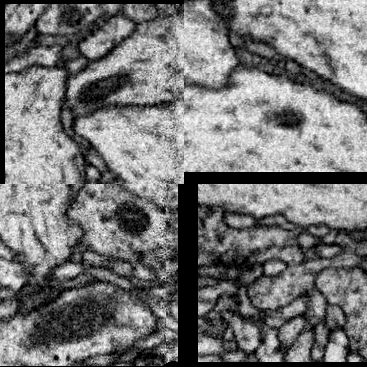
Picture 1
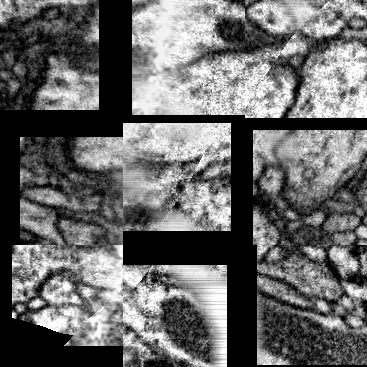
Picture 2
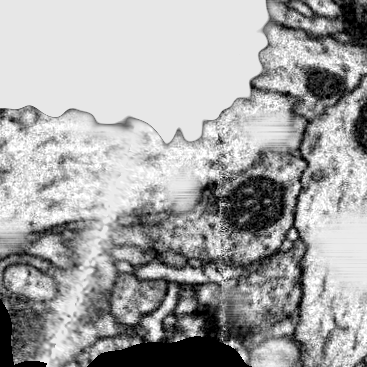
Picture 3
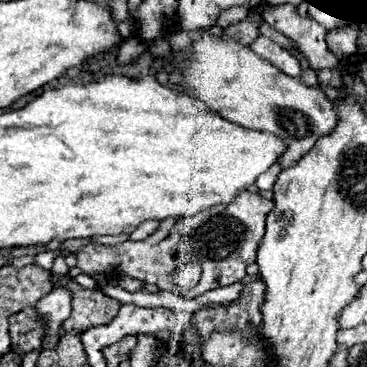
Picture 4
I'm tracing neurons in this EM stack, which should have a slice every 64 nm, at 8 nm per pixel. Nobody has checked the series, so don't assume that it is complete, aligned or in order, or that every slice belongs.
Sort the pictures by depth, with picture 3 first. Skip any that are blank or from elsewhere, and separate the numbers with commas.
3, 4, 1, 2

